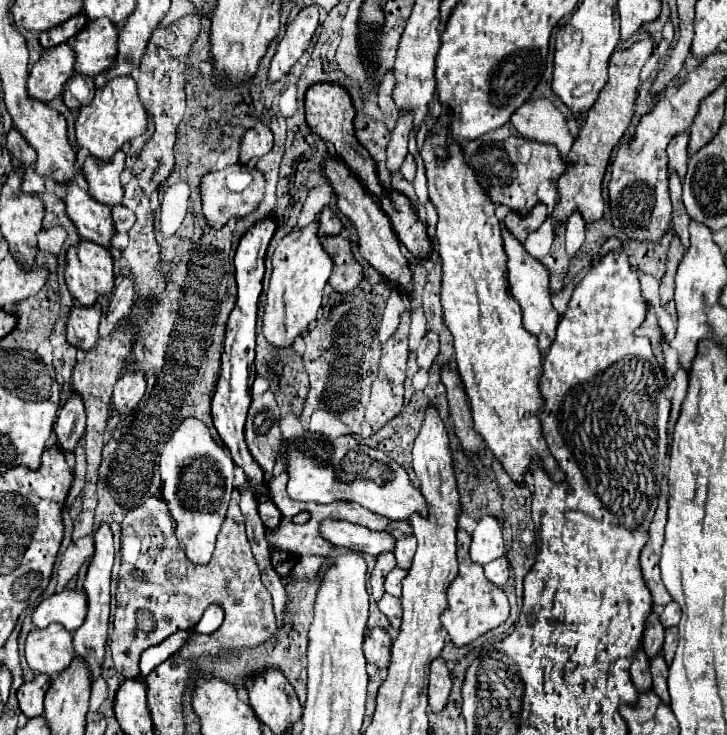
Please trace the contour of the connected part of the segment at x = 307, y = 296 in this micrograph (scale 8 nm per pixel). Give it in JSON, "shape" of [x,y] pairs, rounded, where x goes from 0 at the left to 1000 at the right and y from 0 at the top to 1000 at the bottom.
{"shape":[[[439,295],[428,306],[392,320],[376,344],[376,371],[362,426],[362,456],[376,472],[398,472],[409,456],[422,450],[422,442],[436,431],[442,418],[444,390],[455,377],[458,352],[442,336],[436,309]]]}

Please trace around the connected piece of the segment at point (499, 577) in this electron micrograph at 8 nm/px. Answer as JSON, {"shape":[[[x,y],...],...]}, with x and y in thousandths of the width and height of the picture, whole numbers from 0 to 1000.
{"shape":[[[689,758],[689,761],[681,761],[678,766],[670,766],[667,769],[667,785],[675,793],[684,793],[684,799],[692,799],[697,793],[697,785],[700,785],[697,758]]]}

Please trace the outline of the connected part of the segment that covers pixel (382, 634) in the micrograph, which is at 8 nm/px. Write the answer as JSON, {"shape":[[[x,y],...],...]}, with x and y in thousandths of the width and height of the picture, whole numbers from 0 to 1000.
{"shape":[[[516,853],[505,861],[499,886],[502,886],[502,894],[508,902],[519,905],[521,913],[530,913],[535,907],[535,897],[538,897],[538,867],[532,864],[532,859]]]}

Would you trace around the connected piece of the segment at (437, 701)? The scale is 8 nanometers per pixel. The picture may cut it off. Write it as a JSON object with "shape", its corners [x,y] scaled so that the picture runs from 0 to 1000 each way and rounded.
{"shape":[[[604,894],[593,902],[593,916],[590,916],[590,962],[593,967],[607,967],[615,956],[620,940],[620,916],[612,905],[612,899]]]}

